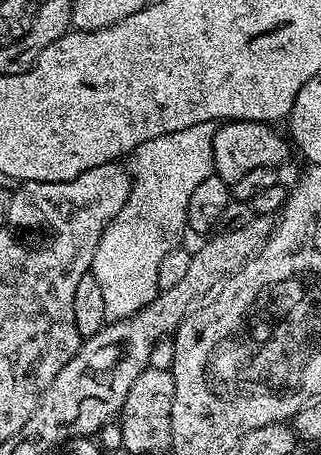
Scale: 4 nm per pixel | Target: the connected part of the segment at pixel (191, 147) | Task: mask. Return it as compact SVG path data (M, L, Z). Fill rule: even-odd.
M216 123L193 124L181 132L145 140L129 155L131 191L121 212L103 229L97 252L93 256L90 273L97 280L105 299L105 316L108 322L141 312L157 295L157 268L170 250L176 249L188 233L187 213L189 200L201 180L215 173L213 136Z

